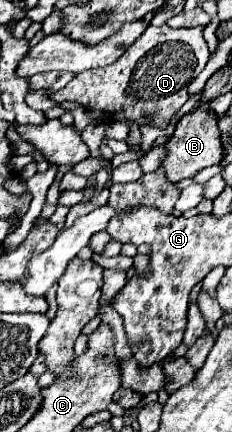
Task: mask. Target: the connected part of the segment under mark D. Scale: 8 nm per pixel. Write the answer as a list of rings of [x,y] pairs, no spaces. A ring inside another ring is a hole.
[[[148,25],[148,29],[124,51],[120,59],[112,65],[78,73],[72,83],[52,93],[52,97],[56,101],[80,101],[100,123],[128,123],[128,143],[140,143],[142,133],[138,121],[142,117],[146,117],[150,125],[166,129],[172,117],[186,103],[188,85],[200,75],[210,57],[210,49],[202,33],[204,27],[172,29],[168,25]]]

